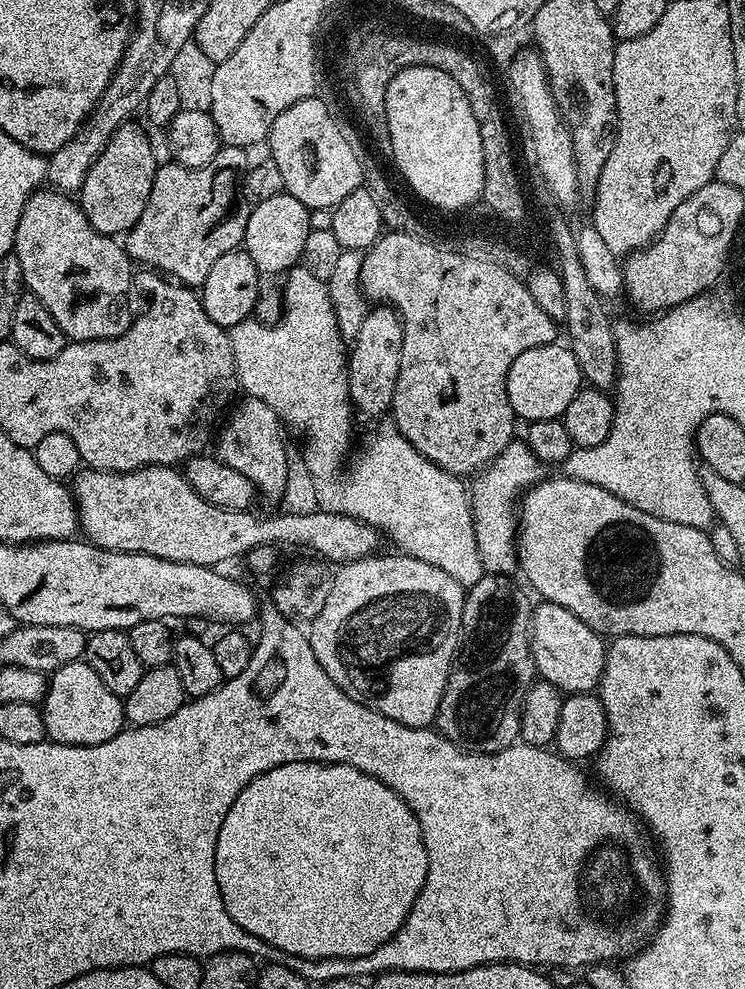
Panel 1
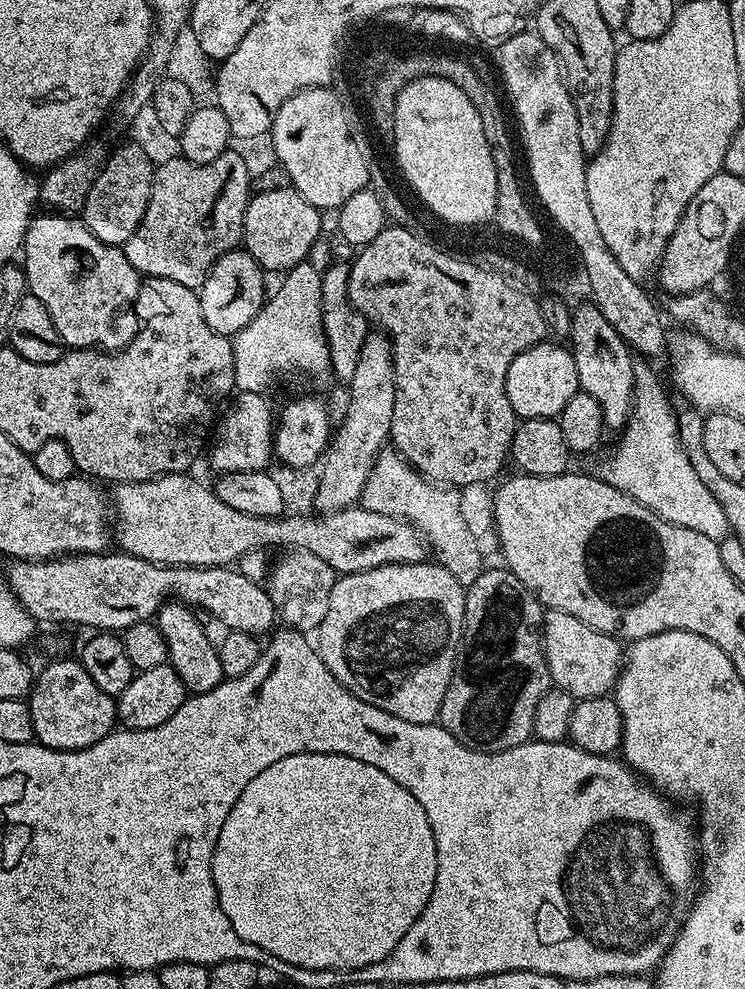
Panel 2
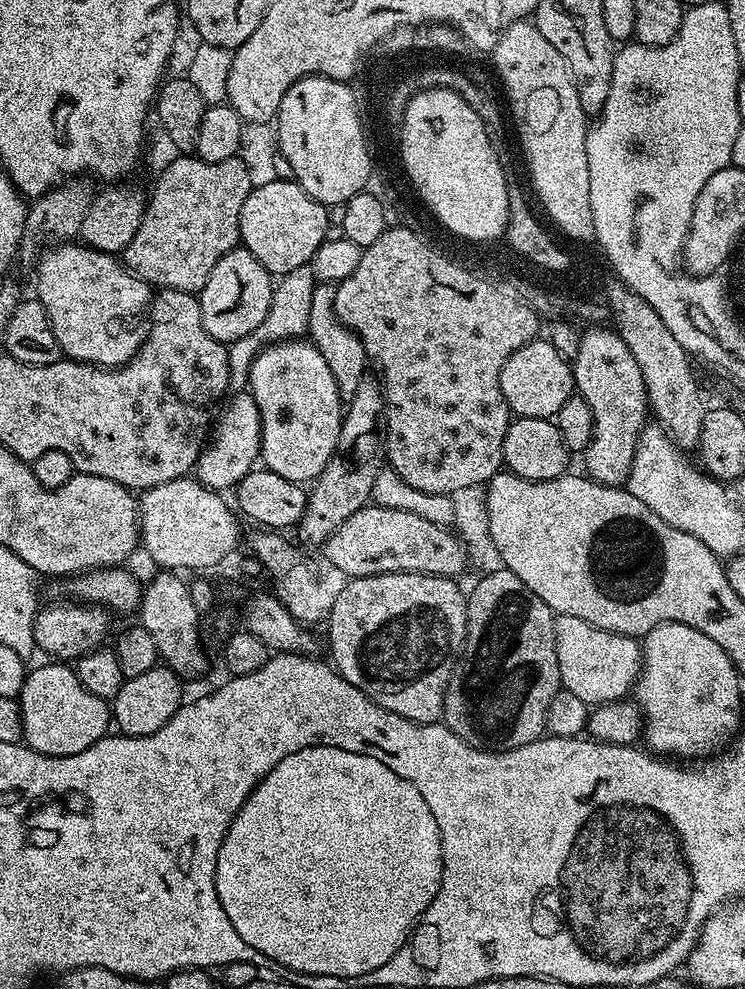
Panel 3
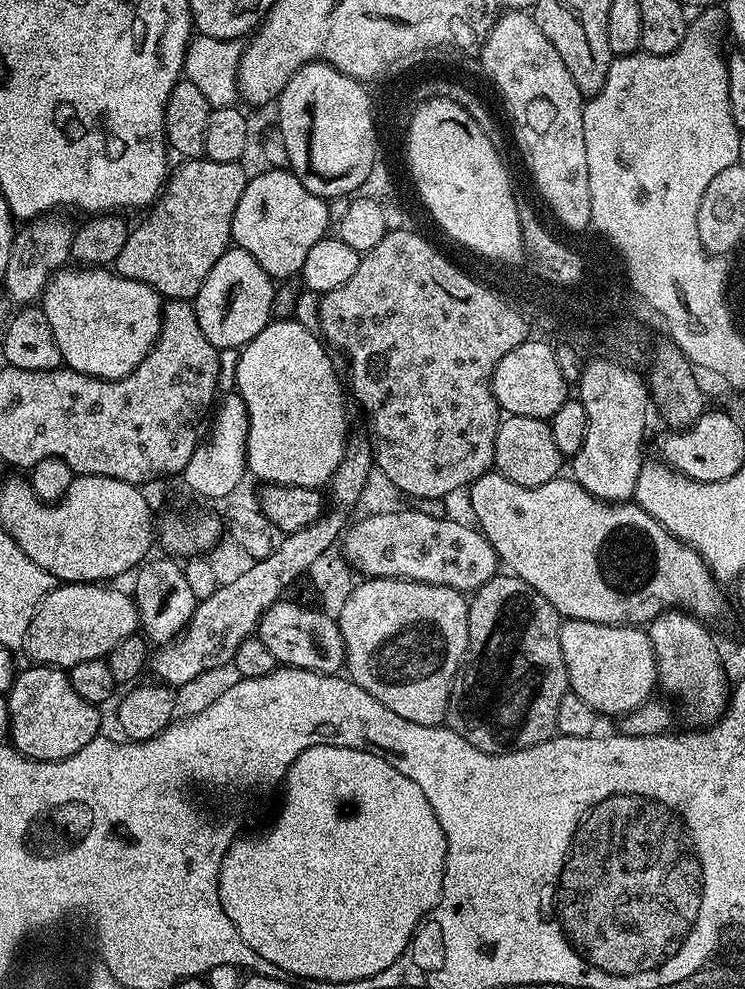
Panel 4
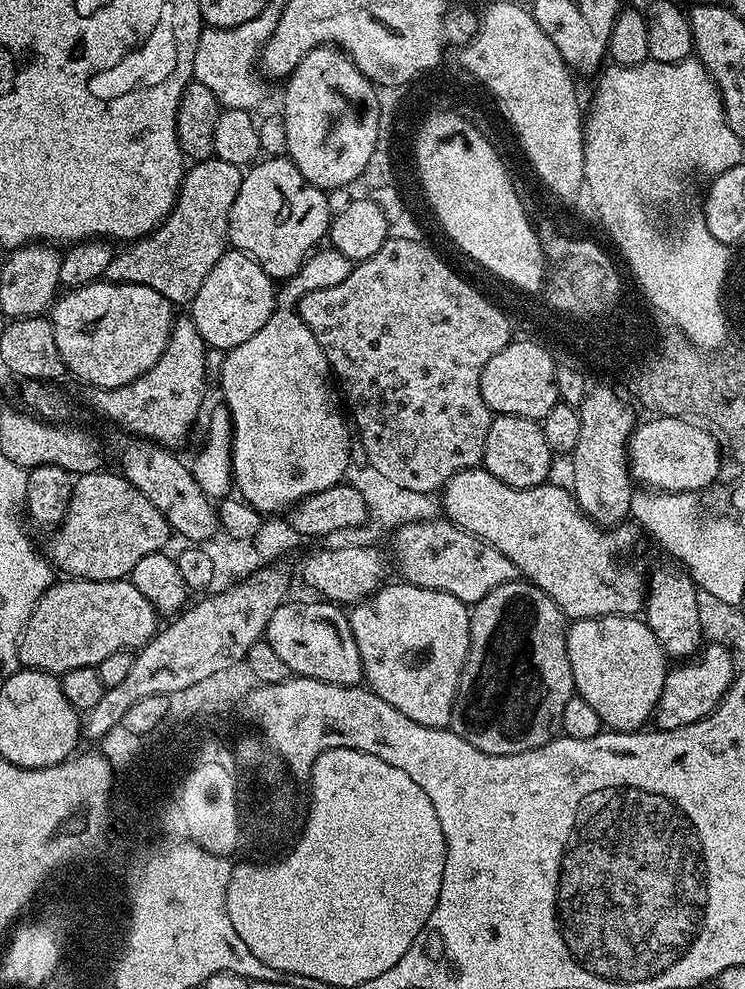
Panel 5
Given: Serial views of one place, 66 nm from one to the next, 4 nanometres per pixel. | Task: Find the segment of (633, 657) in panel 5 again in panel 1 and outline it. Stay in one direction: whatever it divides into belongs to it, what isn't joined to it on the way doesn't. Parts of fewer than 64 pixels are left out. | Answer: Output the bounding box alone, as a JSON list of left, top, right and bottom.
[532,602,606,692]

